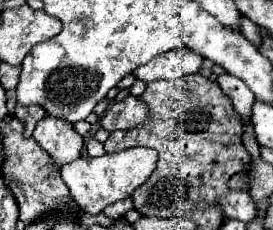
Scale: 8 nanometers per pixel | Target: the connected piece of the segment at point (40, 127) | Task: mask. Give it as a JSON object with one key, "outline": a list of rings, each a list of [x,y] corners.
{"outline":[[[52,116],[40,120],[32,136],[42,144],[42,148],[50,154],[52,164],[58,168],[78,160],[84,148],[84,138],[72,128],[72,124],[66,120],[56,120]]]}

